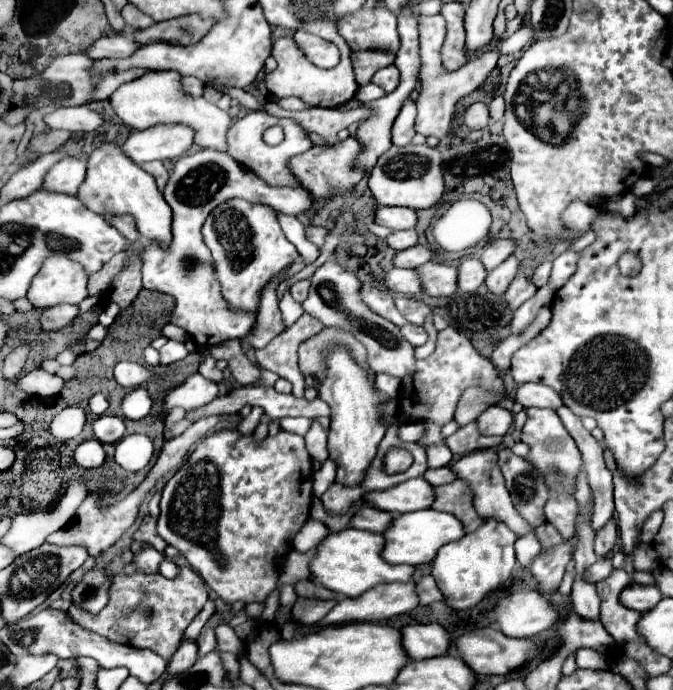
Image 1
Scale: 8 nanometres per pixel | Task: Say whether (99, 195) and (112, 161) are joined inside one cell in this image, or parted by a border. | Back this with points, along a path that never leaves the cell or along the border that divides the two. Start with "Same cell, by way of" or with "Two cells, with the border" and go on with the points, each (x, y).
Same cell, by way of (110, 179)

